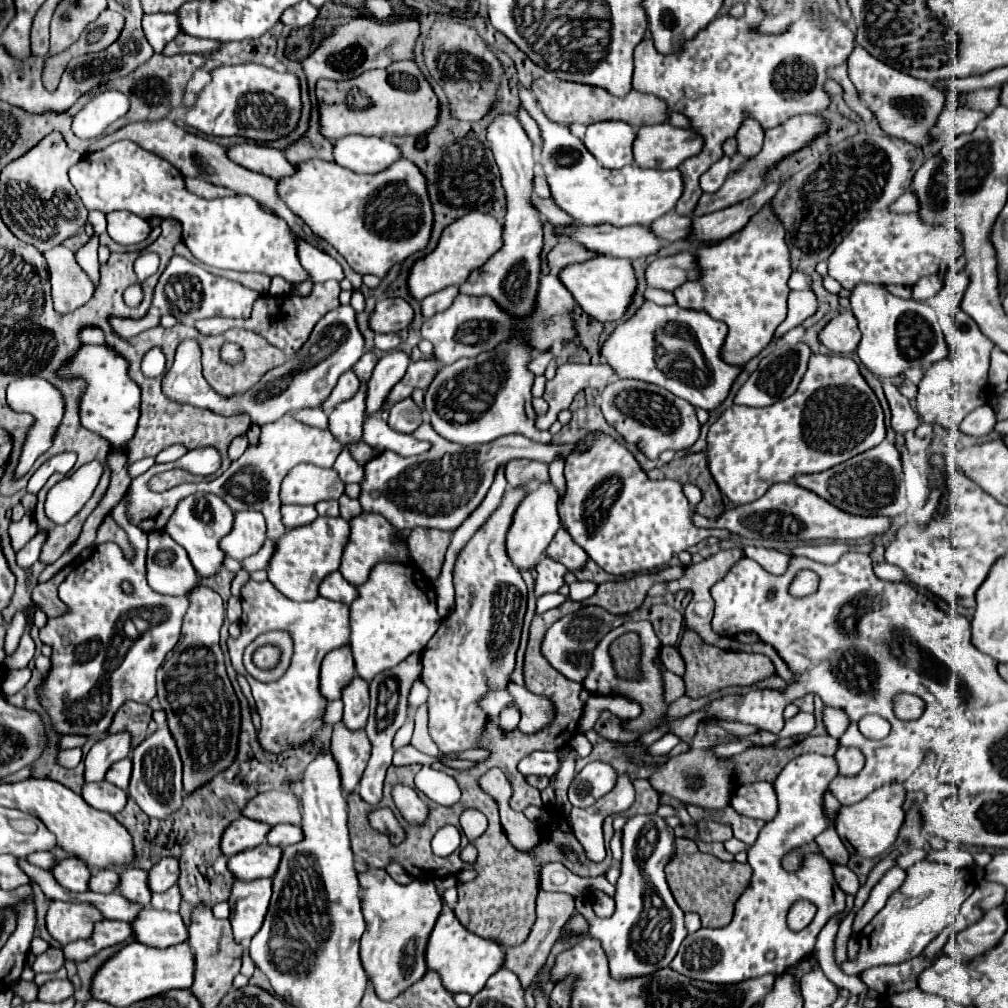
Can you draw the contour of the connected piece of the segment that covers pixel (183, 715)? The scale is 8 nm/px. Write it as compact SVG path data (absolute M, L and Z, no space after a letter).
M196 586L188 594L190 606L184 616L182 636L168 652L158 670L158 700L168 714L170 732L184 762L184 790L206 784L214 774L232 764L236 756L240 708L234 688L226 676L224 656L218 646L218 632L224 622L224 602L208 586Z

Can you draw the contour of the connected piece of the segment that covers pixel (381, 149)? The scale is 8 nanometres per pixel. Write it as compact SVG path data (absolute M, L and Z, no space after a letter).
M348 134L334 140L334 162L358 174L376 174L400 158L400 150L378 136Z

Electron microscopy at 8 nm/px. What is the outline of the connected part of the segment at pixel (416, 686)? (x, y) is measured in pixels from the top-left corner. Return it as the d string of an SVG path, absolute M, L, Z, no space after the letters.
M416 680L416 682L412 684L412 688L410 688L408 702L410 702L414 708L418 708L418 706L422 706L426 700L428 700L428 688L422 684L422 680Z

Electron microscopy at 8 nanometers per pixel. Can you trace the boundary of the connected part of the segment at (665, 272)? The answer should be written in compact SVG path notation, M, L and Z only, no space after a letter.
M680 252L666 258L656 258L652 264L648 264L646 272L646 284L660 290L674 290L680 284L684 284L690 278L696 278L696 262L694 254Z

